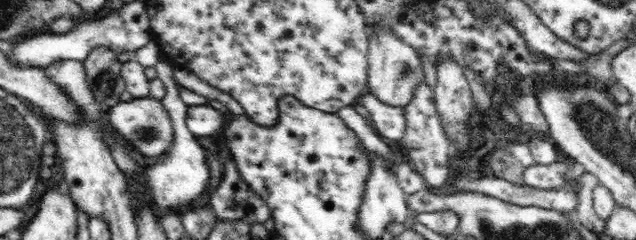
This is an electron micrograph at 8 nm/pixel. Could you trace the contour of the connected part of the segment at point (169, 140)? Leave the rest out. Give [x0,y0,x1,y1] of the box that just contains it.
[109,96,174,163]

